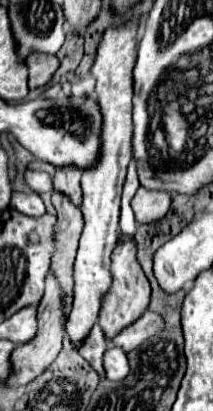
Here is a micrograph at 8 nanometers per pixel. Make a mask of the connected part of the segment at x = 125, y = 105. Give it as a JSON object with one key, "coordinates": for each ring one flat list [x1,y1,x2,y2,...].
{"coordinates":[[132,20,118,28,108,28,98,46,96,60,92,64,92,76,96,80,94,94,102,114,100,132,100,156,98,160,82,170,82,216,84,232,74,264,74,308,68,318,68,336,78,346,98,320,100,298,108,292,110,276,110,254,116,246,120,194,126,178,126,168,132,160,132,68,138,50,138,20]]}

